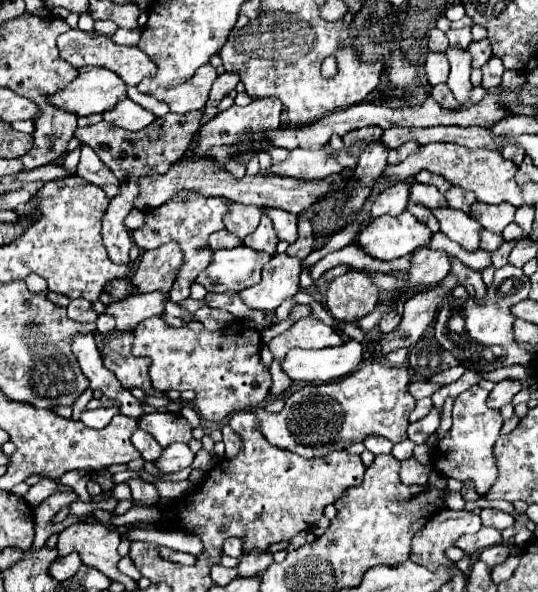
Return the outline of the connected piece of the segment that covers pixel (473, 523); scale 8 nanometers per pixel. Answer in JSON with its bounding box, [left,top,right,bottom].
[410,510,482,570]

